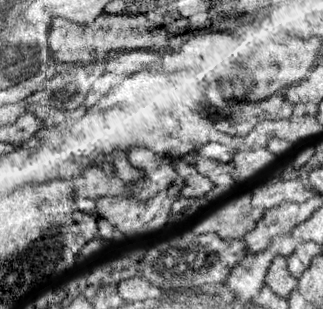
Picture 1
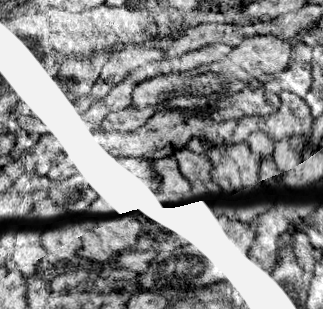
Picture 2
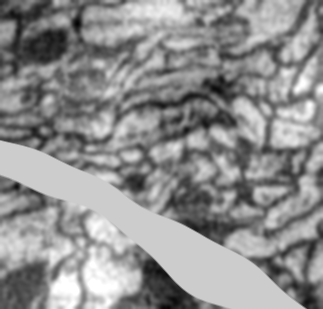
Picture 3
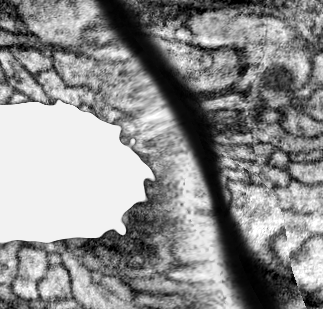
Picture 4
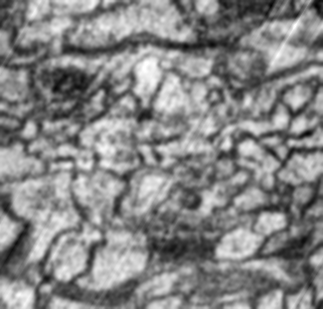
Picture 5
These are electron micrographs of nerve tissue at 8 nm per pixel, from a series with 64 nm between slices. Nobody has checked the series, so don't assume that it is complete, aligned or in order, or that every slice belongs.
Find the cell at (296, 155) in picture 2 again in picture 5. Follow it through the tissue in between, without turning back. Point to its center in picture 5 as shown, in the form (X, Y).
(318, 139)

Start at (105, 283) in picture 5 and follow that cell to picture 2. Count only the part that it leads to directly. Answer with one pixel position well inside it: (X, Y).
(104, 234)

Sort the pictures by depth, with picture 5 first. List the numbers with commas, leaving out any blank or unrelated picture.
5, 4, 3, 1, 2

